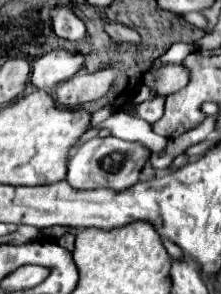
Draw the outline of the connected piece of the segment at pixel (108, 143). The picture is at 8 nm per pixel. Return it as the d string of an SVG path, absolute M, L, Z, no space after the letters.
M114 136L106 138L92 138L80 146L76 156L68 162L66 182L76 190L94 190L94 188L114 188L114 190L126 190L134 186L140 180L140 170L150 158L150 150L142 144L126 142Z

